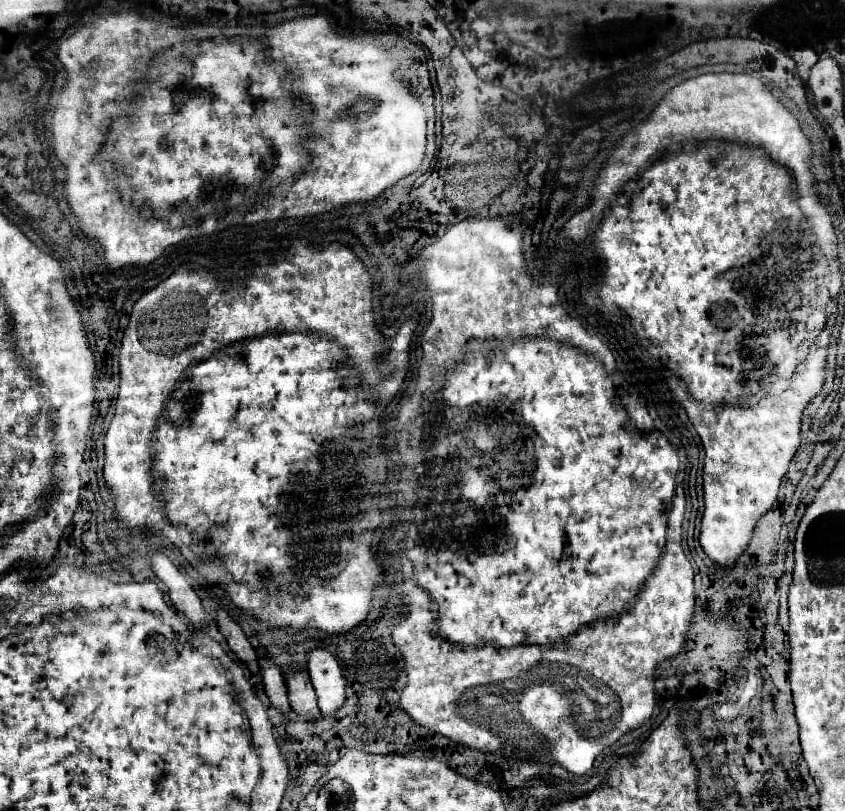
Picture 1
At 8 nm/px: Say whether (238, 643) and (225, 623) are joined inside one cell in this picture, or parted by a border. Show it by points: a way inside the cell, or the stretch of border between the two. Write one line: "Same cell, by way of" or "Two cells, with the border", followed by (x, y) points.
Same cell, by way of (237, 635)

